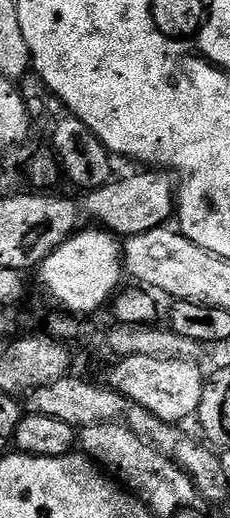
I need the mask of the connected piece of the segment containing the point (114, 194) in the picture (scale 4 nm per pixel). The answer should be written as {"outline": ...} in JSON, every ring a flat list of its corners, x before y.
{"outline":[[140,170,137,176,128,176,125,180,113,179,101,184,87,193,84,200,84,212,93,216,99,227,120,238,137,236,155,228,165,227,168,219,173,219,178,203,178,192,160,170]]}

